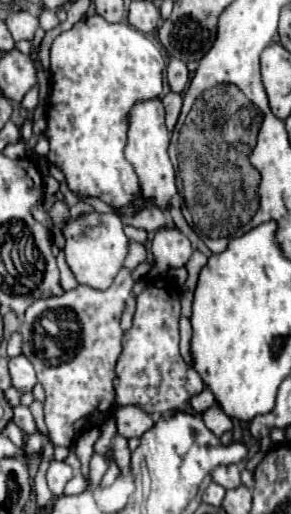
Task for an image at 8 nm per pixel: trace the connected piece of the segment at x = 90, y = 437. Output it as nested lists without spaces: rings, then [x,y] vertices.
[[[92,428],[92,430],[86,430],[86,432],[82,432],[80,436],[78,436],[78,440],[74,442],[74,452],[76,452],[76,456],[80,458],[80,462],[82,462],[82,474],[84,476],[88,476],[88,462],[90,462],[90,458],[92,458],[92,454],[94,454],[94,442],[98,440],[98,436],[100,436],[100,430],[98,428]]]

